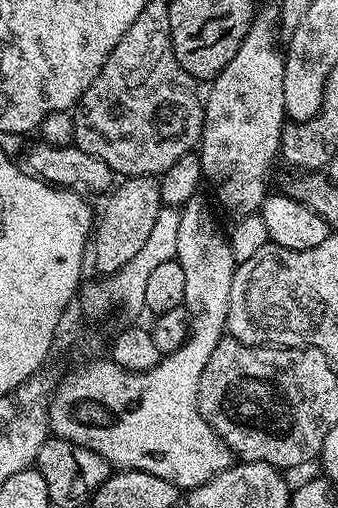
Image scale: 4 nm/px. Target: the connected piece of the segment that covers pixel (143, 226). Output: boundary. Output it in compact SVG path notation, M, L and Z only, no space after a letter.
M132 174L121 179L111 189L108 198L108 205L105 206L104 213L101 216L99 213L98 227L94 232L94 243L90 248L91 259L92 256L96 259L96 268L100 274L111 274L118 271L142 250L162 209L160 182L155 176Z

